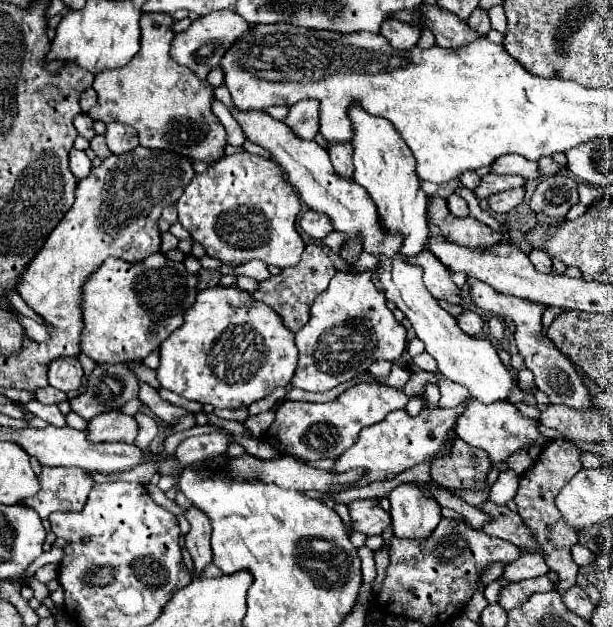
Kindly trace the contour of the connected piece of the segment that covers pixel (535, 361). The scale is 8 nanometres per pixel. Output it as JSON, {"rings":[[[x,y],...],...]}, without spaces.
{"rings":[[[474,276],[466,278],[468,286],[470,286],[470,296],[472,302],[476,304],[476,308],[492,314],[492,316],[502,316],[506,320],[512,320],[516,324],[516,346],[518,352],[524,356],[524,364],[528,370],[532,370],[534,378],[536,378],[536,386],[538,390],[546,392],[552,404],[566,404],[572,408],[592,408],[592,398],[588,394],[588,388],[582,384],[582,378],[578,376],[578,372],[572,368],[572,362],[568,360],[568,356],[564,356],[562,352],[558,352],[558,348],[548,342],[546,338],[540,336],[540,316],[544,312],[542,304],[534,304],[534,302],[526,302],[514,296],[504,296],[498,294],[494,288],[490,288],[488,284],[476,280]]]}

